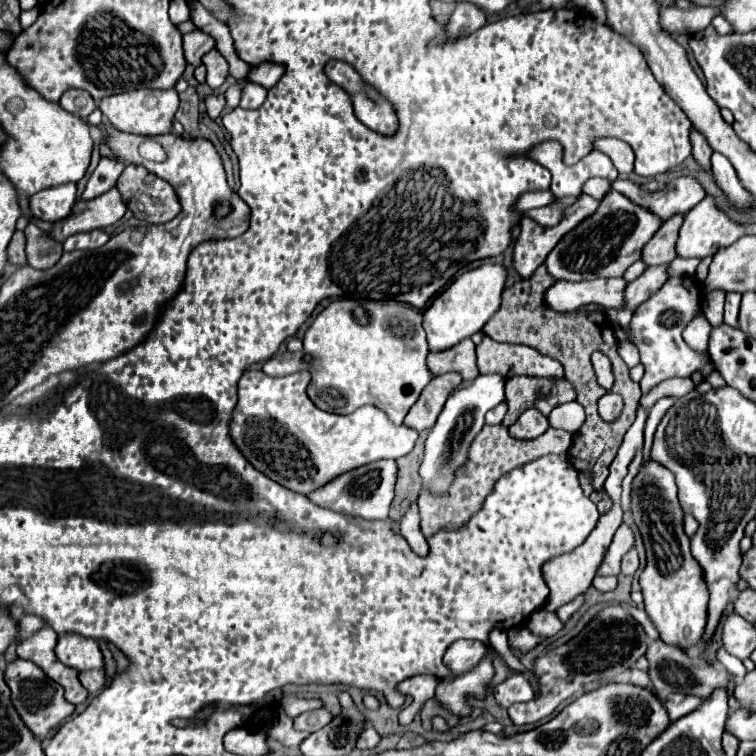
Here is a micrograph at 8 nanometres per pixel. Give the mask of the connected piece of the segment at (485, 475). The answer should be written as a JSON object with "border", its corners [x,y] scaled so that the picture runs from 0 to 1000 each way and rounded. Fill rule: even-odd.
{"border":[[[759,529],[759,532],[735,537],[725,550],[725,558],[730,566],[725,566],[717,577],[712,577],[706,582],[677,579],[672,574],[672,569],[664,563],[640,563],[635,569],[635,574],[630,577],[630,582],[624,585],[624,593],[619,598],[622,608],[619,608],[616,624],[608,624],[608,630],[603,630],[603,640],[598,640],[598,651],[593,651],[593,656],[587,656],[587,661],[582,661],[582,656],[566,656],[566,651],[556,651],[553,672],[556,672],[558,706],[563,712],[569,712],[582,701],[611,698],[638,672],[643,656],[651,651],[653,640],[664,630],[669,630],[680,619],[690,619],[693,614],[709,608],[709,606],[717,606],[725,601],[738,601],[738,603],[749,601],[757,587],[757,574],[770,563],[774,553],[772,540]],[[735,566],[743,566],[743,569],[735,569]]]}

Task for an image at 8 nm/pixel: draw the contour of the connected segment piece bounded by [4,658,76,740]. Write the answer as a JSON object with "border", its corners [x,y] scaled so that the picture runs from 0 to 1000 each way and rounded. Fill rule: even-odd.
{"border":[[[21,870],[19,876],[11,878],[8,889],[8,905],[16,913],[16,931],[24,939],[26,950],[32,952],[32,958],[37,960],[37,966],[45,971],[48,979],[58,979],[66,966],[71,966],[74,960],[79,960],[90,947],[95,947],[95,942],[101,939],[98,931],[93,931],[85,923],[85,913],[79,905],[71,905],[45,876],[40,873],[29,873]]]}

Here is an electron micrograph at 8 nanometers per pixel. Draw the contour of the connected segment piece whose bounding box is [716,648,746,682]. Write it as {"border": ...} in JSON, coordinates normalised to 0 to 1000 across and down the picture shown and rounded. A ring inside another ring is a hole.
{"border":[[[952,857],[950,862],[947,862],[947,870],[950,870],[950,876],[979,902],[981,897],[984,897],[984,892],[987,892],[987,884],[984,884],[984,878],[981,878],[981,873],[976,873],[974,868],[968,868],[968,865],[963,865],[958,857]]]}

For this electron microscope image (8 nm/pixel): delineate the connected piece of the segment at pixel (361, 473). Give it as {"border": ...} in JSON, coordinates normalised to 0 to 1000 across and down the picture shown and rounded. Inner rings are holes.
{"border":[[[500,608],[487,616],[471,619],[466,624],[458,624],[455,630],[439,635],[439,640],[431,640],[429,646],[413,651],[407,659],[434,675],[463,680],[463,683],[476,683],[484,688],[511,688],[516,664],[521,659],[521,640],[526,632],[526,614],[524,608]]]}

